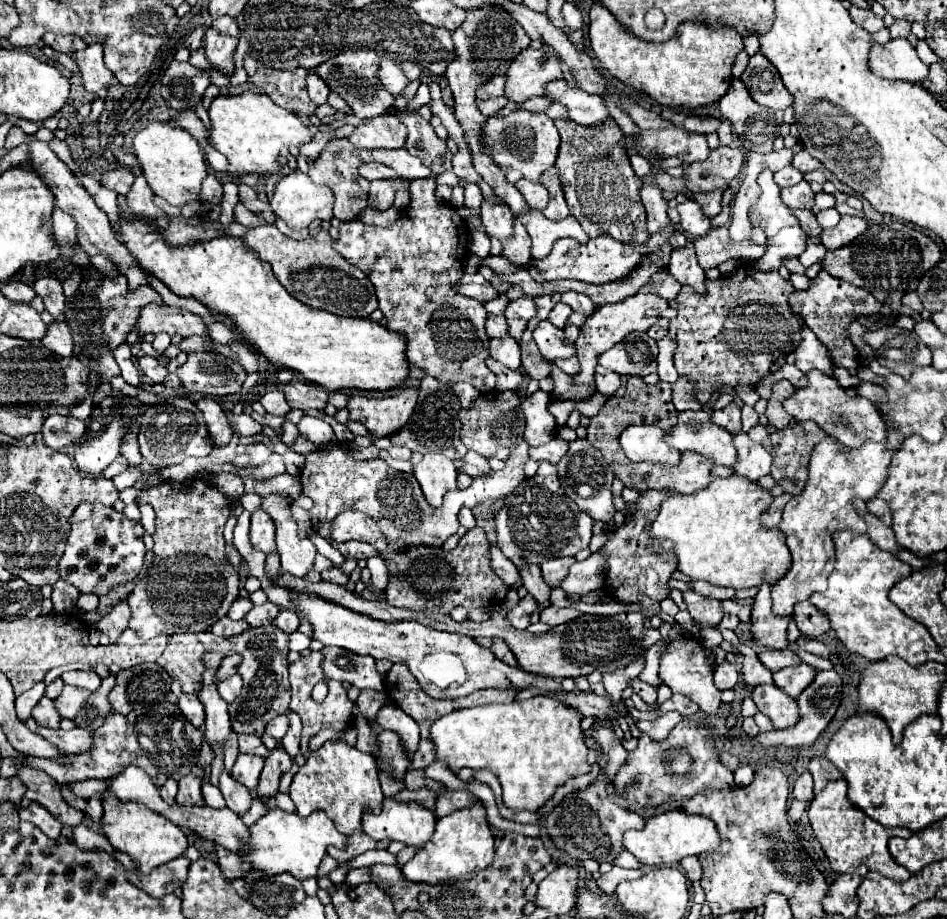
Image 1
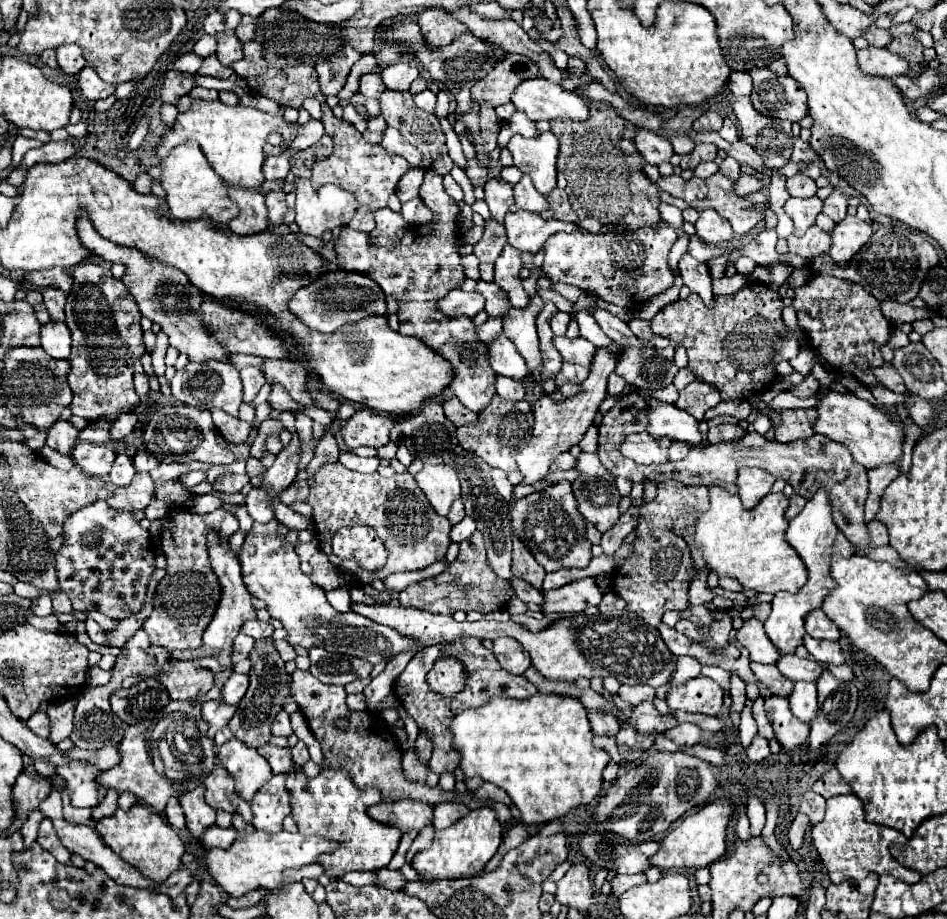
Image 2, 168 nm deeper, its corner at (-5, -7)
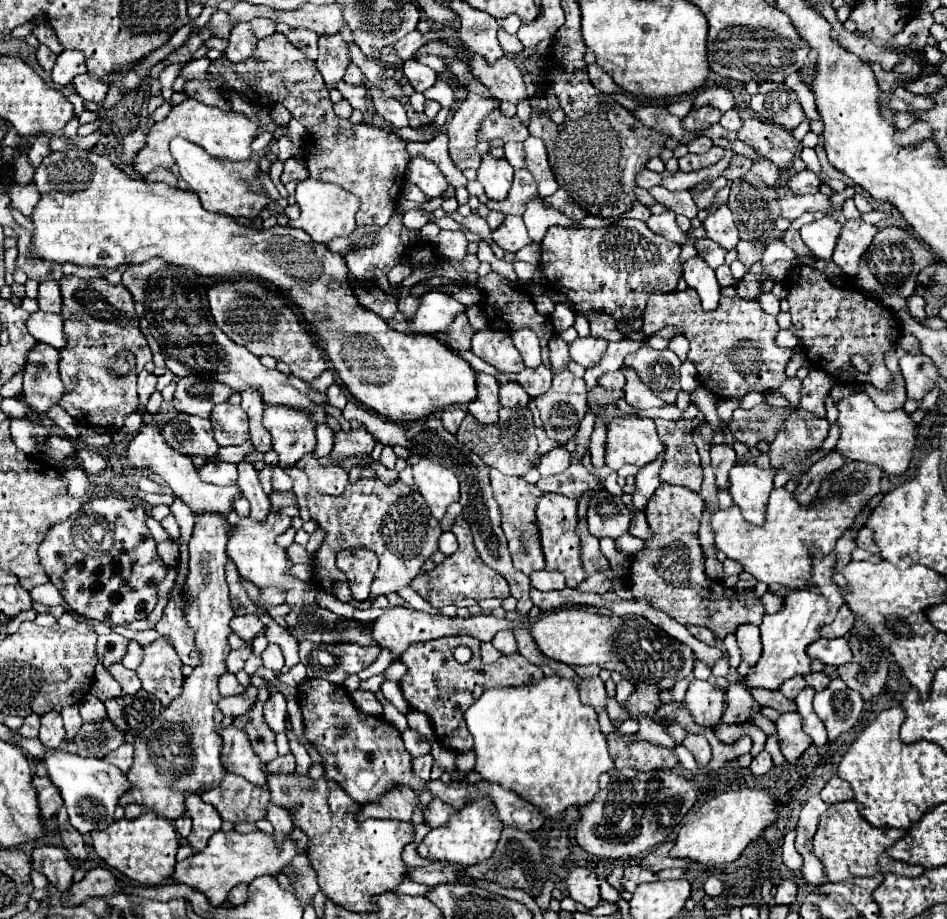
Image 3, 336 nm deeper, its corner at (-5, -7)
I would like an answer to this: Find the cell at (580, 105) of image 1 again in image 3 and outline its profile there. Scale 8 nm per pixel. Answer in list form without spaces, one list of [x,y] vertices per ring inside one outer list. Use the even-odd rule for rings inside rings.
[[[468,53],[468,65],[472,75],[486,85],[498,101],[518,103],[526,99],[524,77],[510,59],[502,57],[496,63],[488,63],[478,53]]]

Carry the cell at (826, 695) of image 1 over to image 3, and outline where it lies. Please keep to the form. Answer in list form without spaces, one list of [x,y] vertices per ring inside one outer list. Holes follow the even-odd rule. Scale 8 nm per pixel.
[[[832,679],[832,683],[814,697],[814,711],[826,725],[830,741],[858,723],[862,705],[860,693],[848,689],[842,679]]]

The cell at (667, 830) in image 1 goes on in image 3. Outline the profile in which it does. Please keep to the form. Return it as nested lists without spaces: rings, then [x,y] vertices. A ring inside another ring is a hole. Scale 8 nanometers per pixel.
[[[738,789],[722,793],[704,803],[696,817],[688,825],[680,827],[676,845],[670,853],[672,857],[694,859],[708,867],[732,863],[778,819],[776,805],[778,801],[768,789]]]

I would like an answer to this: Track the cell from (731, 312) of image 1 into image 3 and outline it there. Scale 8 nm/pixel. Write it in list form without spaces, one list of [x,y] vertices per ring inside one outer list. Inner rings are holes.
[[[694,289],[672,291],[664,295],[650,295],[642,317],[644,335],[654,335],[666,325],[684,329],[690,343],[688,359],[698,369],[698,381],[704,389],[720,399],[744,397],[750,391],[772,391],[786,379],[786,363],[792,357],[790,349],[776,345],[778,323],[774,315],[760,309],[758,301],[744,301],[740,297],[722,297],[714,311],[704,311]]]

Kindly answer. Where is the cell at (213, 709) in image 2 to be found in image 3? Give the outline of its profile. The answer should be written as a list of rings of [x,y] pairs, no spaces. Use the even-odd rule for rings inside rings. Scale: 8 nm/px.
[[[254,685],[246,687],[246,691],[242,695],[236,695],[236,697],[228,697],[228,699],[222,699],[218,705],[220,705],[220,711],[224,715],[232,715],[232,717],[238,717],[238,715],[244,715],[248,713],[254,703],[258,701],[258,689]]]

